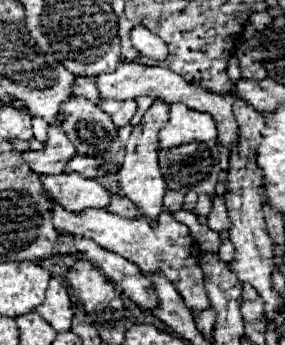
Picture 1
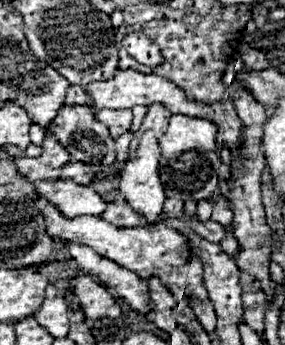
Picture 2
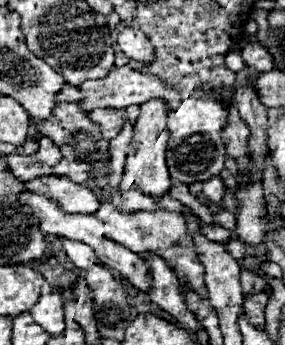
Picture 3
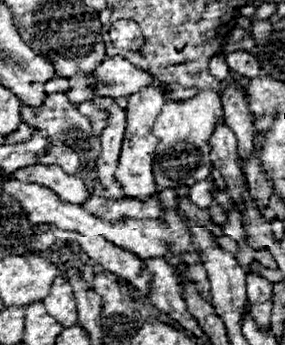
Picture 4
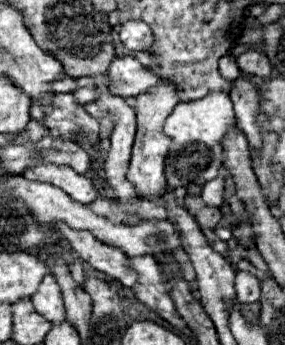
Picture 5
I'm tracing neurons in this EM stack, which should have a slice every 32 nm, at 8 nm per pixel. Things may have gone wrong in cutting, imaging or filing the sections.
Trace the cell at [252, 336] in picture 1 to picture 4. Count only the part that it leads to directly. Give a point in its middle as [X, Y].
[262, 312]

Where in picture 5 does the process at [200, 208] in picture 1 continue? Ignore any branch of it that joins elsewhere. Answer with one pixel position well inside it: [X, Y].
[213, 191]

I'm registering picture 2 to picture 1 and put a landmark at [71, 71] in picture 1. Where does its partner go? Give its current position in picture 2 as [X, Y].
[70, 80]

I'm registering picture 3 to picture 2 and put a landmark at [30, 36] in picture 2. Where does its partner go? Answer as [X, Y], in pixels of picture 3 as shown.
[27, 35]

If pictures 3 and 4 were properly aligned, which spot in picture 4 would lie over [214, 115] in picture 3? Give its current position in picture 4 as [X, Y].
[199, 122]

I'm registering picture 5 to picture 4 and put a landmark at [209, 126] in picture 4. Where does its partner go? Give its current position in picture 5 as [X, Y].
[220, 127]

